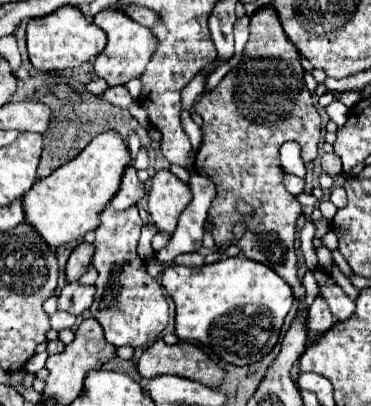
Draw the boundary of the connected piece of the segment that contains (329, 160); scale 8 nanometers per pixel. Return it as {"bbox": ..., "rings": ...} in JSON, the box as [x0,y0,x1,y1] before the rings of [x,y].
{"bbox":[322,153,342,175],"rings":[[[324,153],[322,155],[322,171],[324,173],[328,173],[328,175],[338,175],[338,173],[342,173],[342,161],[340,161],[340,157],[338,155],[334,155],[334,153]]]}

